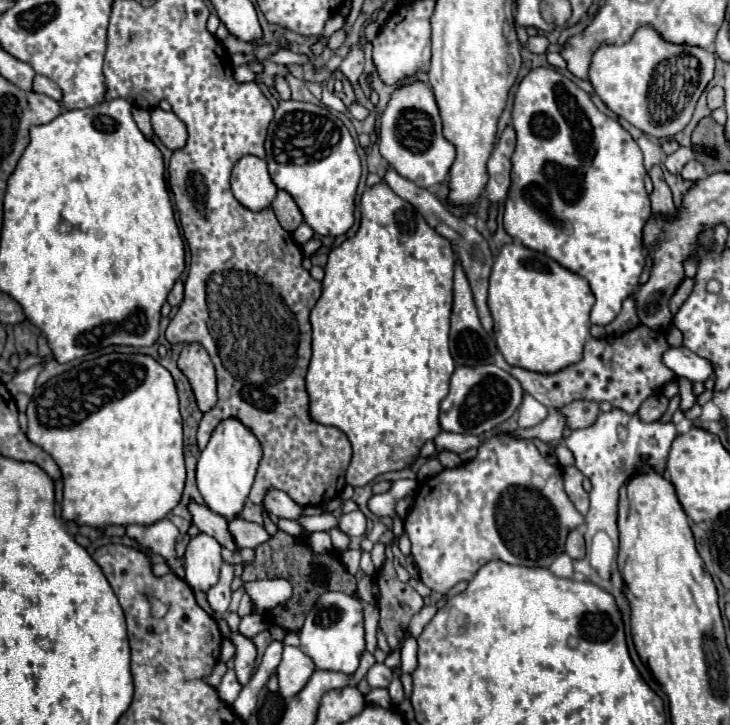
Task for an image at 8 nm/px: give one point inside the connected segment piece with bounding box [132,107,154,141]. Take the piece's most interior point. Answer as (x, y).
(142, 116)

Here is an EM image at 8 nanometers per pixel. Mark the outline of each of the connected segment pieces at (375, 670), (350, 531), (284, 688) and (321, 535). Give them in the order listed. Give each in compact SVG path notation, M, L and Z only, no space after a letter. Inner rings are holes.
M376 663L370 667L366 681L370 687L388 687L392 681L392 671L384 663Z
M360 509L348 513L348 515L342 515L340 517L340 525L338 525L346 535L354 537L354 535L364 535L366 531L366 517Z
M286 645L282 651L282 661L276 667L280 695L284 699L294 697L308 683L312 673L314 673L312 659L306 653L302 653L298 647Z
M318 531L318 533L312 533L310 539L308 539L310 547L314 553L326 553L326 551L332 551L332 543L330 543L330 537L324 533L324 531Z

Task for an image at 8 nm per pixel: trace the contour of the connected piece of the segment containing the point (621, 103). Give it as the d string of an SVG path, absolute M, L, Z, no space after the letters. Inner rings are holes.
M650 27L638 29L626 45L602 45L594 53L590 65L590 83L596 95L606 103L606 107L618 117L626 119L630 125L638 127L644 135L656 139L672 139L690 123L694 105L702 95L702 91L706 89L712 75L714 75L714 55L710 51L690 45L672 45L664 41Z

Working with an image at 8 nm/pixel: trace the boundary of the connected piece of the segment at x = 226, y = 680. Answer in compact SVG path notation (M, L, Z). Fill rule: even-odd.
M228 667L226 675L222 677L222 683L220 683L220 687L218 687L218 697L220 697L226 705L232 705L232 703L236 701L238 693L240 693L240 689L242 689L242 685L238 683L234 669Z

